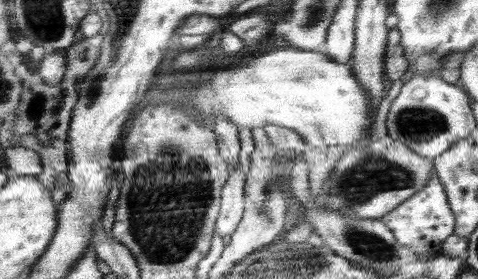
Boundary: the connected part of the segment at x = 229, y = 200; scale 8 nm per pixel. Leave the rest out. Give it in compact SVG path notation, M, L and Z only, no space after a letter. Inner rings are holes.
M240 166L230 171L227 184L223 186L222 208L217 222L217 231L225 240L235 231L244 212L245 173Z

